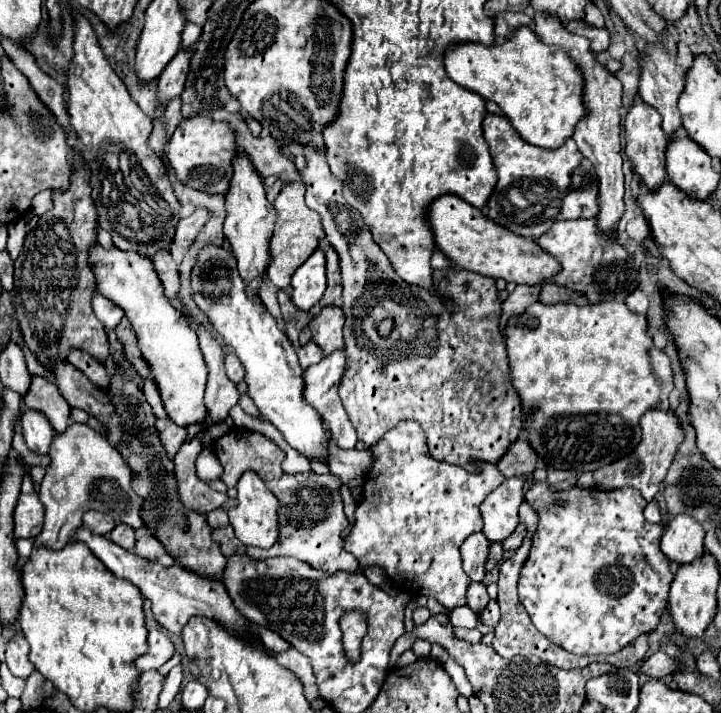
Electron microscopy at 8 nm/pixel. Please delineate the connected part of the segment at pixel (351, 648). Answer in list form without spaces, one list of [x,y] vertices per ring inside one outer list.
[[[347,613],[341,619],[341,631],[343,631],[343,647],[351,661],[359,659],[359,643],[363,635],[367,633],[367,623],[363,613]]]

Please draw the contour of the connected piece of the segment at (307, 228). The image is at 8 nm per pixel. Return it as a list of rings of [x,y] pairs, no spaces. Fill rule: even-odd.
[[[289,183],[281,189],[281,193],[275,199],[275,211],[277,211],[277,221],[273,229],[273,237],[269,241],[269,253],[271,253],[271,263],[267,267],[267,275],[271,283],[277,289],[289,289],[291,285],[291,275],[309,259],[309,255],[317,249],[319,241],[325,237],[323,225],[319,225],[319,215],[305,205],[305,185],[303,183]]]

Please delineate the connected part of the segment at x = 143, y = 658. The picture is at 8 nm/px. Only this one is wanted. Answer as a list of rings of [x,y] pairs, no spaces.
[[[157,629],[149,631],[147,643],[149,643],[147,653],[145,653],[145,655],[139,655],[139,657],[133,661],[133,665],[135,665],[137,669],[141,669],[141,673],[147,671],[147,669],[157,669],[157,667],[161,667],[161,665],[163,665],[165,661],[169,661],[169,659],[173,657],[173,653],[175,653],[175,647],[173,647],[171,639],[169,639],[163,631],[157,631]]]

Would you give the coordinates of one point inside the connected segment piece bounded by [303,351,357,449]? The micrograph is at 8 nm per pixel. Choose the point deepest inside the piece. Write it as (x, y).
(321, 380)

